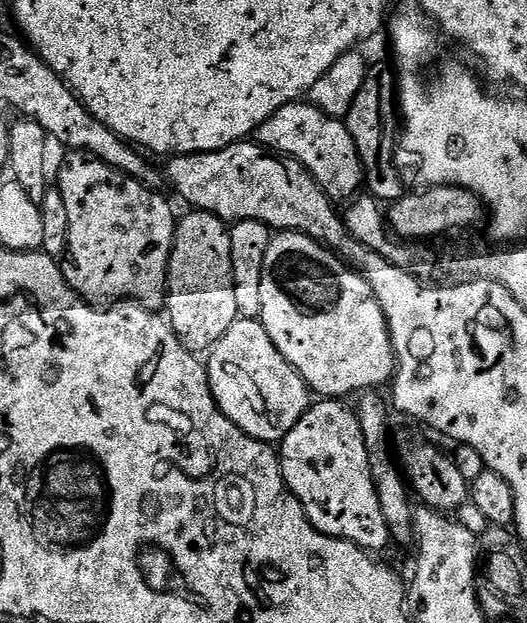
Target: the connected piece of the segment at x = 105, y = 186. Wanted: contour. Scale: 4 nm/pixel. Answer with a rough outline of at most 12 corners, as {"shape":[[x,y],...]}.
{"shape":[[64,154],[65,278],[91,305],[164,306],[176,216]]}

